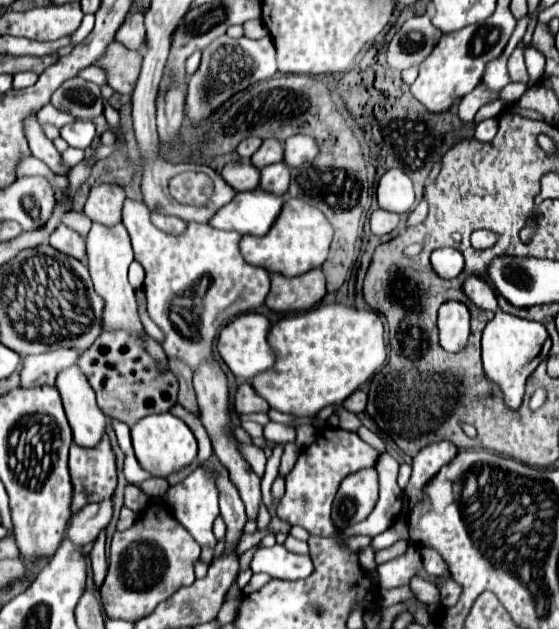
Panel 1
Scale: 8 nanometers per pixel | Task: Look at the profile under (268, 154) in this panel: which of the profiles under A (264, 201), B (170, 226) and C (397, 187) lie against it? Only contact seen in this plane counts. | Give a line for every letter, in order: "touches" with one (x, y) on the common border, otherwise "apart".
A: apart
B: apart
C: apart

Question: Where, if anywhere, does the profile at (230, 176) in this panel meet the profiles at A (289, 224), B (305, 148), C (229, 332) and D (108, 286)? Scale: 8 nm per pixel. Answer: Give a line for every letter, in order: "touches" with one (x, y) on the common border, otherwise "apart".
A: apart
B: apart
C: apart
D: apart

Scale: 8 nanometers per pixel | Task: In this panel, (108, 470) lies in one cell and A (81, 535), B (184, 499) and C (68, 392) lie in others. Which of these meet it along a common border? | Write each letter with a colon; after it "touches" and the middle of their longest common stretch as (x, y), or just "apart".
A: touches (90, 503)
B: apart
C: touches (86, 447)

